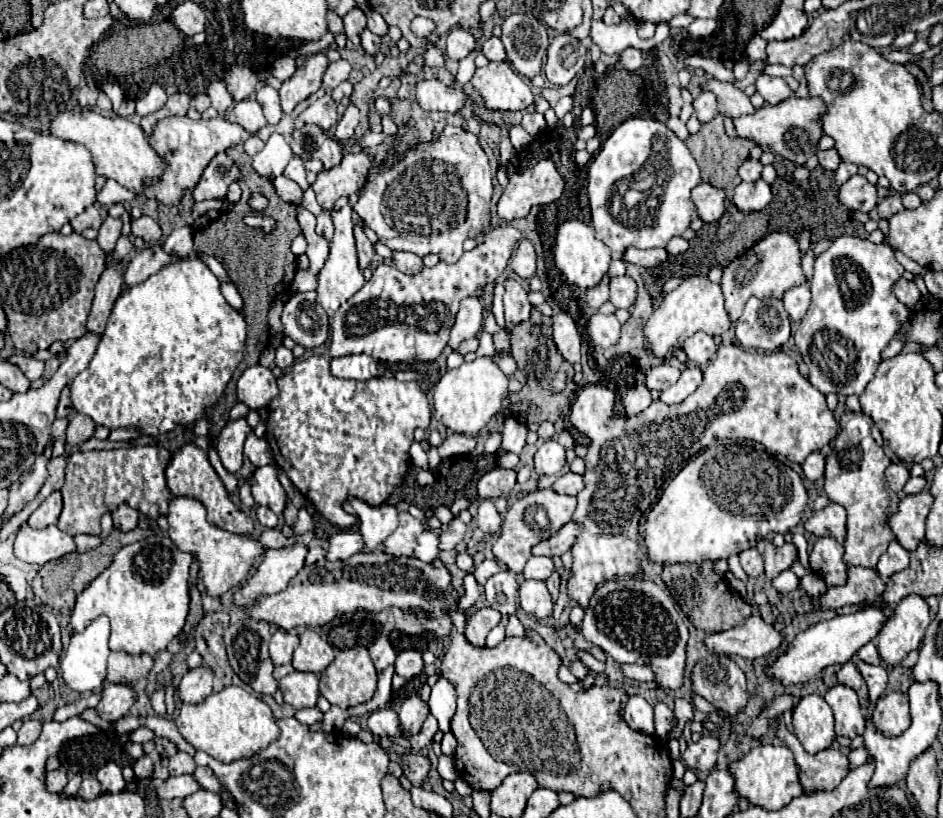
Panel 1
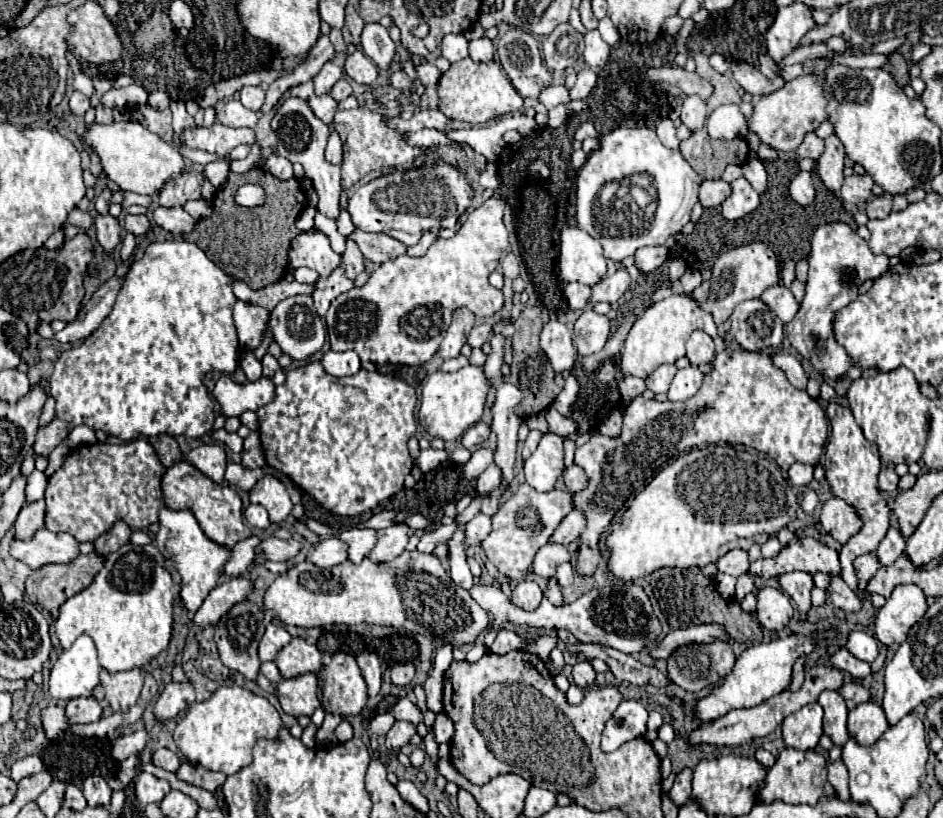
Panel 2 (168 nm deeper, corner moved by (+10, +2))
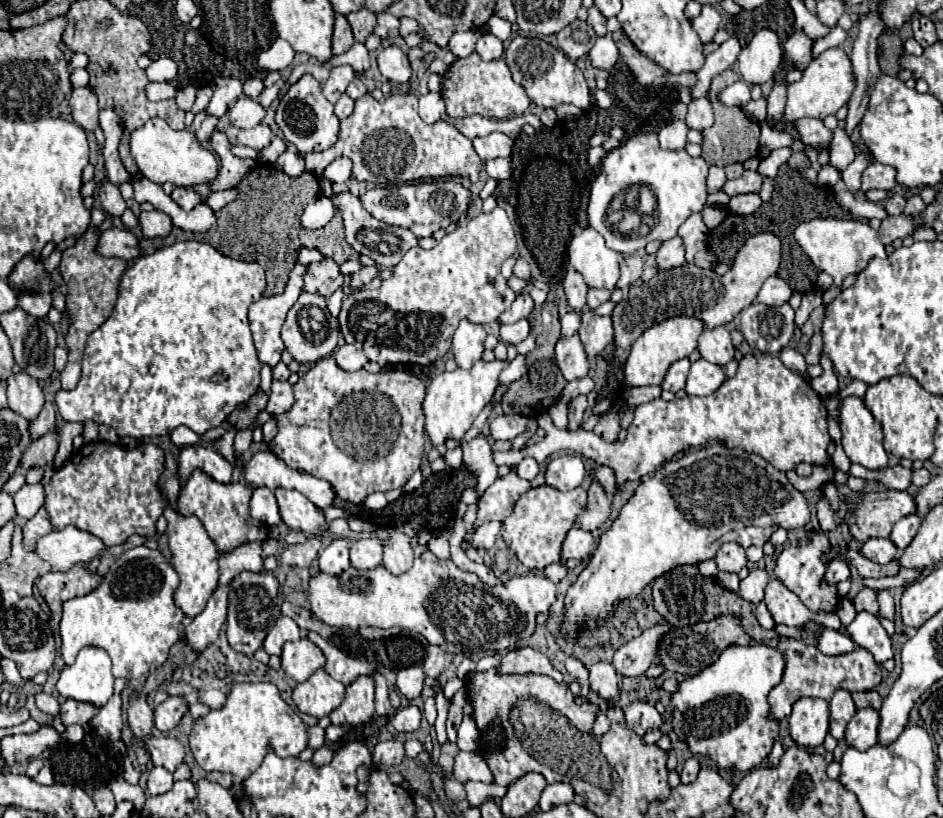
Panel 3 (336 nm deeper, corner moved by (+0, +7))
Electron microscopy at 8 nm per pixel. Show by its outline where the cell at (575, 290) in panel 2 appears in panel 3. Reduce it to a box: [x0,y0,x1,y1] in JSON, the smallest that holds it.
[564,266,588,310]

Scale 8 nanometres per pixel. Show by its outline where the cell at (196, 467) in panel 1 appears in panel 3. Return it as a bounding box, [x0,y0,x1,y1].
[176,470,270,552]

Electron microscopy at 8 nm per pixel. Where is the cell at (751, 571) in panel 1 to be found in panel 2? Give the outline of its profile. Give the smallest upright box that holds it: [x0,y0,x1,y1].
[716,549,750,577]

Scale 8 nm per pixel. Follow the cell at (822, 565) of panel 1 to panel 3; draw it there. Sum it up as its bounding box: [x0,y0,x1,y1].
[854,588,878,614]

